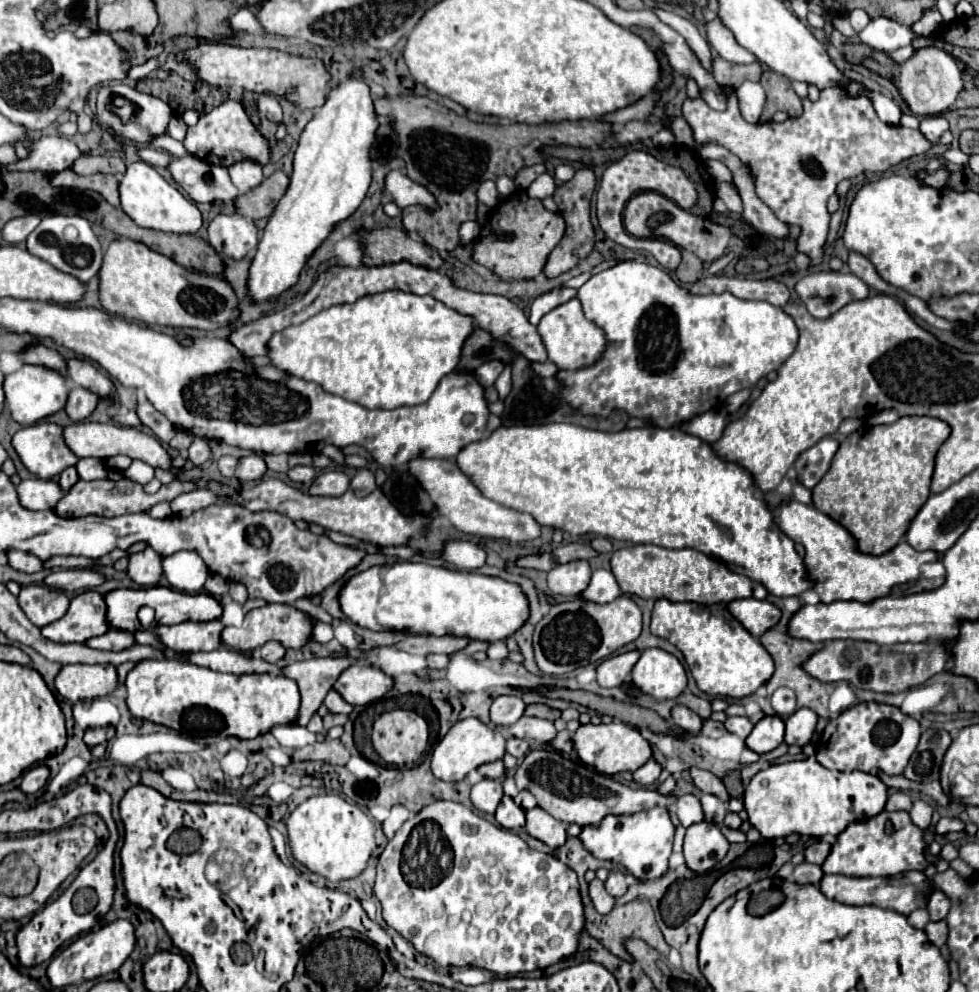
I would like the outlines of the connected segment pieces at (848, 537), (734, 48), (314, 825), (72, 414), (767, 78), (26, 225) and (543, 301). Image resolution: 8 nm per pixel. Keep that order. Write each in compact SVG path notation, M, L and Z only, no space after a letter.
M789 501L779 509L775 517L779 529L791 537L795 543L805 547L805 569L807 579L813 581L813 591L821 597L821 603L833 601L859 601L871 603L879 597L889 595L895 585L903 585L907 581L915 581L921 575L921 565L939 561L939 553L935 551L915 551L905 539L899 545L883 555L867 555L857 551L857 541L853 535L833 521L829 515L821 513L811 505L803 505L797 501Z
M715 17L713 21L703 21L703 27L707 31L709 45L719 53L719 57L731 63L755 63L757 61L753 53L749 53L735 41L733 33L721 23L719 17Z
M315 795L303 801L287 819L289 847L293 857L329 881L343 881L361 875L375 849L373 821L339 795Z
M75 387L69 393L65 411L73 423L79 423L79 421L85 421L93 413L97 403L99 403L99 397L95 397L91 391L85 391L83 387Z
M763 71L761 85L767 93L767 105L761 115L761 121L771 121L773 113L785 111L789 117L799 117L803 113L801 99L791 89L791 81L775 71Z
M35 215L11 219L11 221L1 229L5 243L9 243L9 245L19 245L19 243L25 241L27 235L39 225L39 221L41 221L41 219L35 217Z
M555 289L555 291L551 291L551 293L545 293L545 295L537 297L537 299L533 301L533 305L531 305L529 321L531 321L533 325L537 325L539 319L541 319L545 313L549 313L551 309L559 307L561 303L573 299L575 295L577 295L575 289Z

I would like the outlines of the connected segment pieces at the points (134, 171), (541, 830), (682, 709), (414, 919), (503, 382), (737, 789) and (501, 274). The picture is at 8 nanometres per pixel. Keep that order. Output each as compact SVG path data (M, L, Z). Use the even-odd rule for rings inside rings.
M137 161L127 165L123 179L119 181L121 209L139 225L167 233L195 233L201 229L201 213L193 201L189 201L177 187L167 183L155 167Z
M541 807L529 809L527 811L527 825L525 825L527 833L539 841L543 841L545 845L557 849L565 843L567 839L567 831L565 825L557 819L553 819L547 811L543 811Z
M677 703L677 705L671 709L671 719L675 721L677 727L681 727L681 729L693 733L693 735L697 735L699 729L701 729L701 717L699 717L697 713L693 713L693 711L691 711L689 707L685 707L685 705L679 705L679 703Z
M435 801L427 807L423 807L419 813L411 815L399 829L399 833L395 833L395 837L387 843L385 851L379 855L377 861L377 881L373 887L375 897L379 899L381 907L383 907L383 919L387 921L389 927L393 927L399 935L403 935L407 941L413 943L413 947L421 953L427 955L429 959L433 959L437 965L449 967L449 965L473 965L473 967L481 967L487 969L495 975L517 975L517 973L529 973L535 969L545 969L553 963L559 963L567 957L571 957L577 951L579 945L579 935L585 929L585 915L583 915L583 901L579 895L579 881L577 881L577 873L573 869L569 869L565 863L561 863L557 857L551 855L551 863L549 863L549 855L531 849L517 833L497 827L489 821L485 821L483 817L475 815L469 807L461 805L461 803L453 803L453 801Z
M506 366L497 378L495 388L499 393L499 399L504 400L512 390L512 370L510 366Z
M729 773L725 785L727 785L727 791L729 791L731 797L735 797L735 799L743 797L743 785L741 785L741 779L739 779L737 773Z
M517 189L511 193L505 203L499 203L489 213L493 235L485 239L477 239L473 243L473 261L491 269L501 281L519 281L519 279L533 279L537 277L553 247L561 241L565 233L565 221L559 213L547 211L539 199L527 197L525 191ZM499 233L513 233L511 241L497 239Z

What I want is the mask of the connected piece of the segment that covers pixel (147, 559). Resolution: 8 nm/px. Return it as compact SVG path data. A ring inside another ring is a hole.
M145 547L139 553L133 553L129 557L127 575L141 587L153 587L159 583L163 569L161 569L161 557L151 549Z

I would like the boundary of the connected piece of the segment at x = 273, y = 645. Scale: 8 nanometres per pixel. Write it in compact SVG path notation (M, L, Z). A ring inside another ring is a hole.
M267 641L263 647L259 647L259 655L261 655L261 659L265 659L269 663L277 663L283 659L285 647L277 641Z

